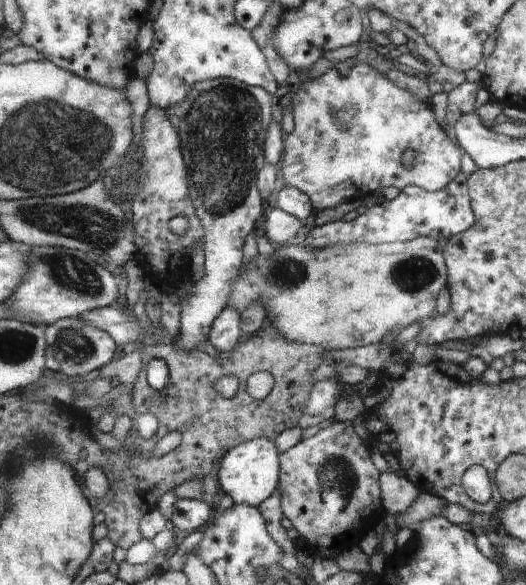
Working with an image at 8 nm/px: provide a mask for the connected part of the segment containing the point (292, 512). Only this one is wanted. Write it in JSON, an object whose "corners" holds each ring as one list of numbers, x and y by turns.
{"corners":[[332,421,324,423,317,434,301,439,293,448,280,454,281,476,277,496,283,514,292,522,292,528,298,532,301,548,312,555,333,560,343,551,359,545,359,541,373,531,373,525,379,523,387,507,383,506,382,474,375,466,375,447,372,438,363,438,352,423]]}

